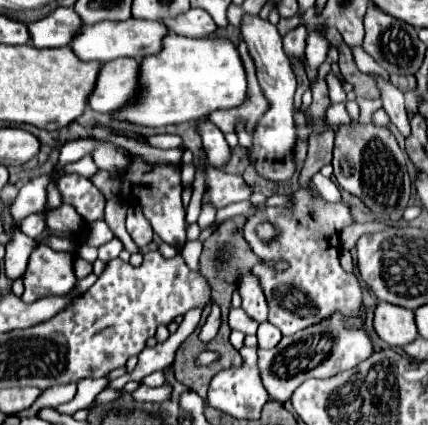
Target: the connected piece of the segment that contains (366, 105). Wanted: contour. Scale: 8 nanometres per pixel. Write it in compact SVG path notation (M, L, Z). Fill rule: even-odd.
M356 99L358 101L358 105L360 105L360 123L370 123L370 119L372 119L372 113L376 111L376 109L380 109L382 107L382 101L380 99L376 99L376 101L370 101L370 99Z

